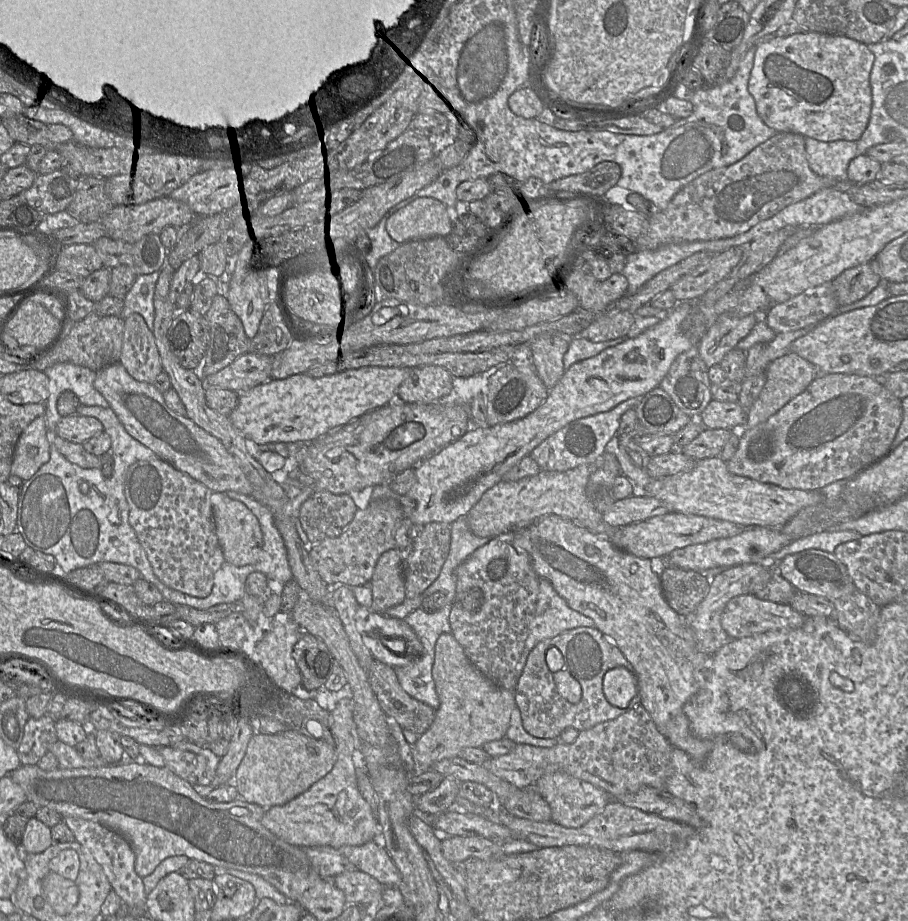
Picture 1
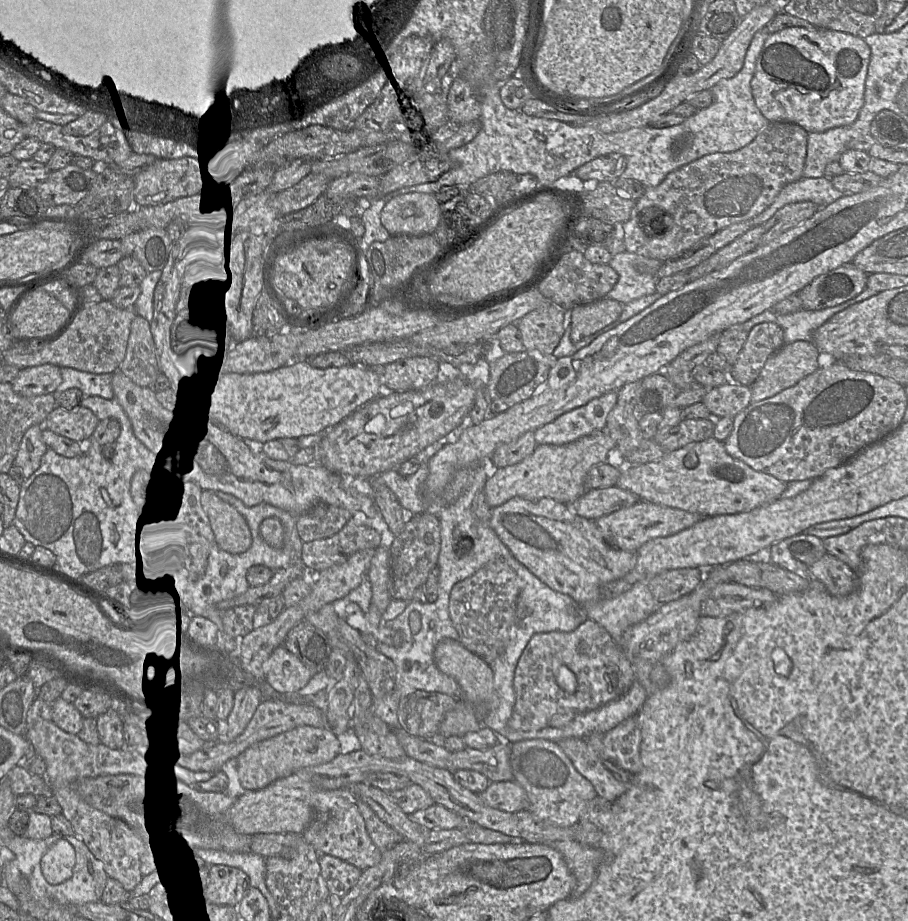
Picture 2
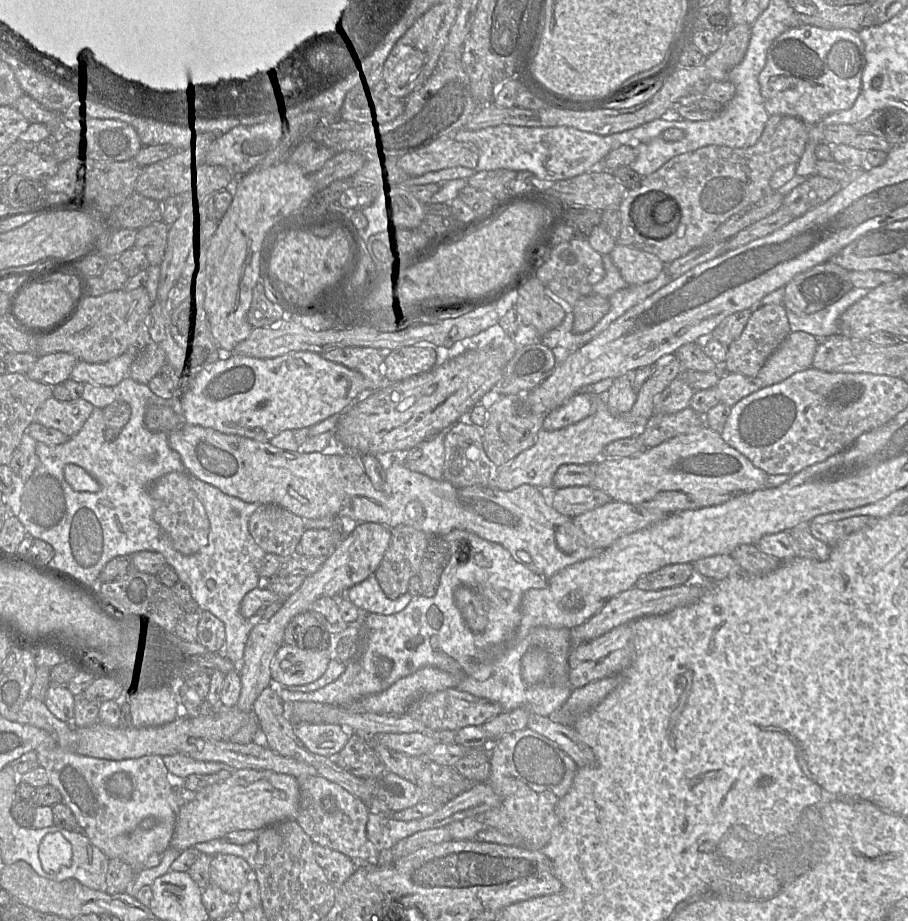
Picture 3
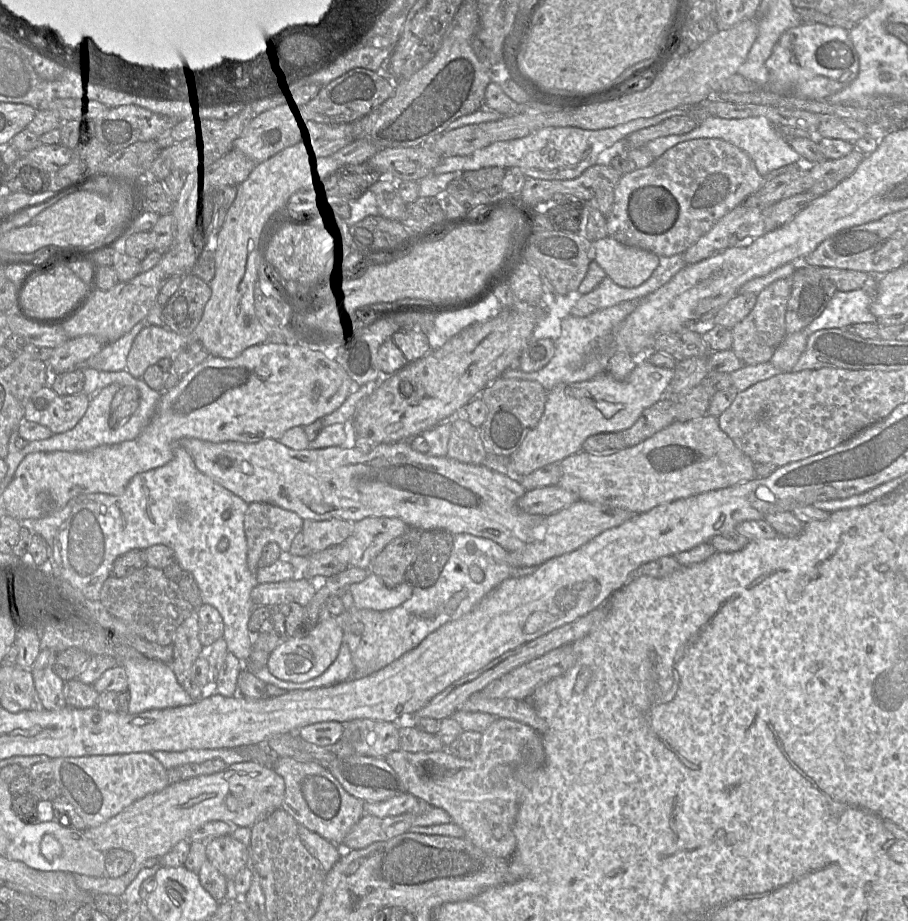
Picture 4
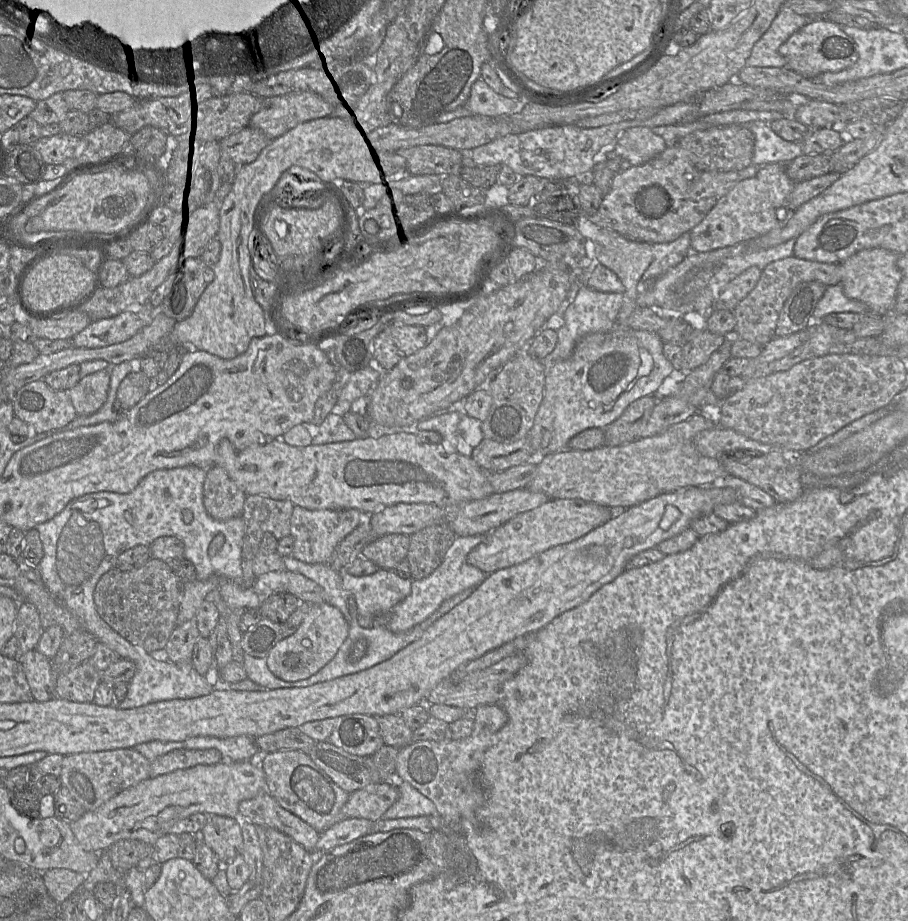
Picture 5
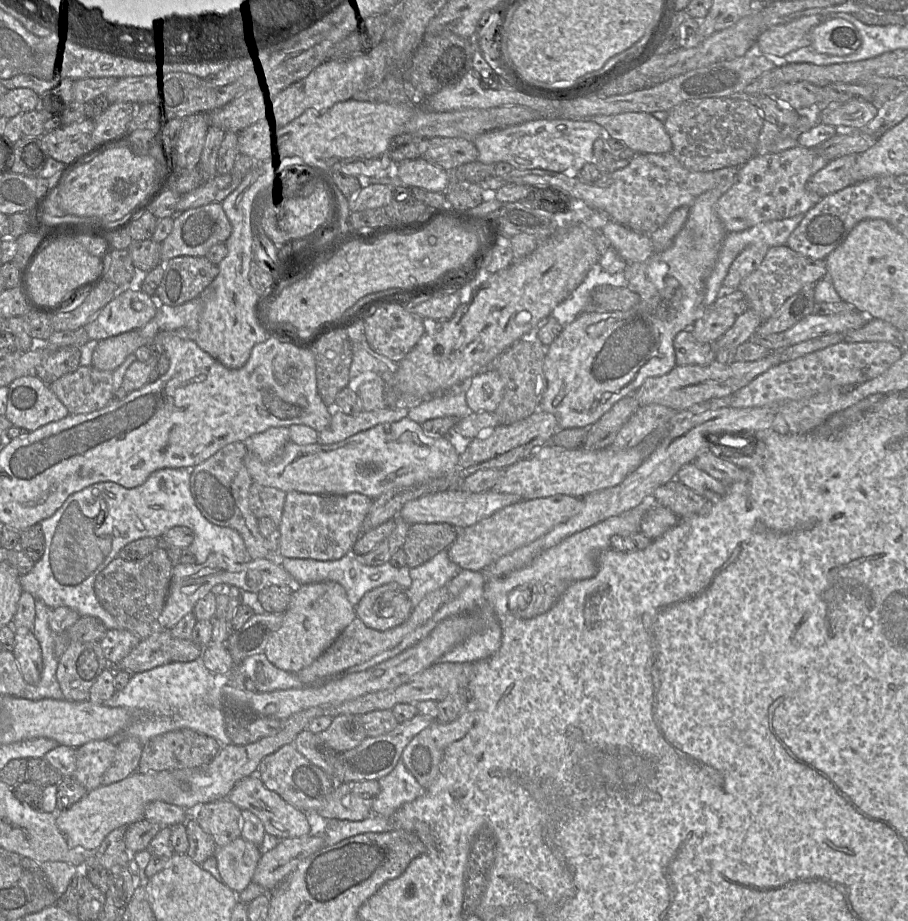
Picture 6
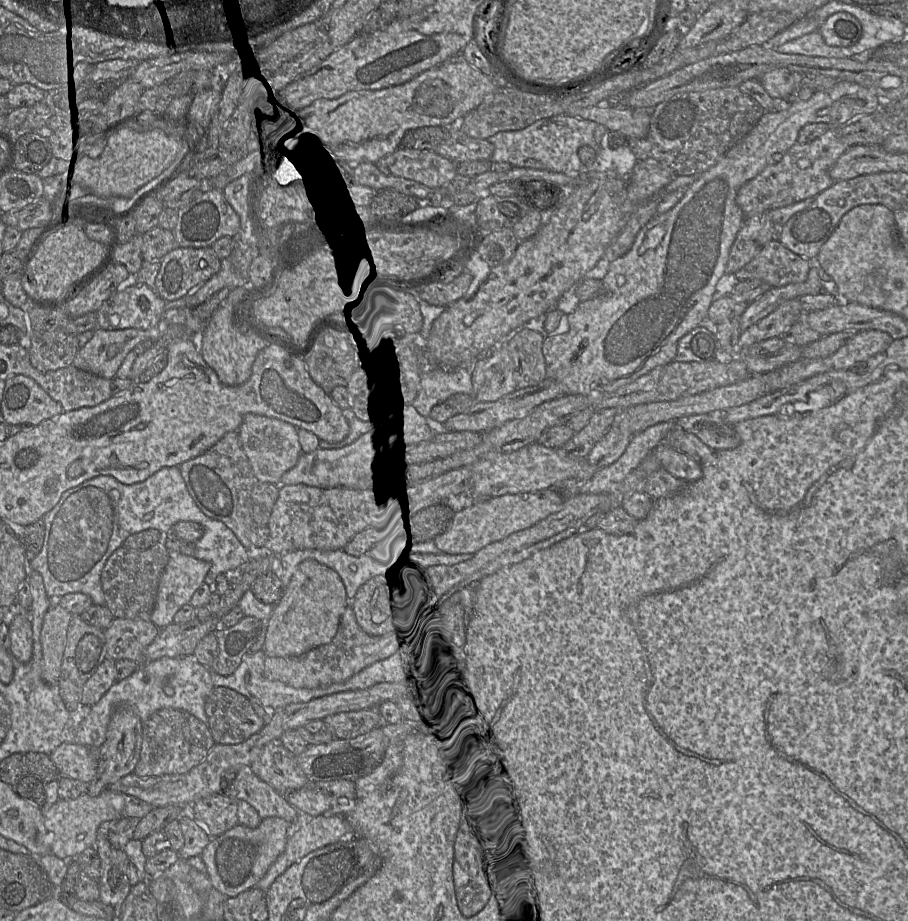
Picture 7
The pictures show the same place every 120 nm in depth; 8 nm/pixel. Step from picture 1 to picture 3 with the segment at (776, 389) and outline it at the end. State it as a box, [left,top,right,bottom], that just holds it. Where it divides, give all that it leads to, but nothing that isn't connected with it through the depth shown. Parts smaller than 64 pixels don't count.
[758,331,818,387]

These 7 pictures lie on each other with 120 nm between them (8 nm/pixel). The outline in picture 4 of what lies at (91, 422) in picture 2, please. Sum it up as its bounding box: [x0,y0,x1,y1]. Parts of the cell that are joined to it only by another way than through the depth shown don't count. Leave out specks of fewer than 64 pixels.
[24,385,90,434]

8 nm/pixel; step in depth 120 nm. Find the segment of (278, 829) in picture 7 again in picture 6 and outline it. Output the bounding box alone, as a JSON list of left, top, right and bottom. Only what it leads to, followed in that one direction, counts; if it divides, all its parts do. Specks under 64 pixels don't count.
[213,836,262,895]

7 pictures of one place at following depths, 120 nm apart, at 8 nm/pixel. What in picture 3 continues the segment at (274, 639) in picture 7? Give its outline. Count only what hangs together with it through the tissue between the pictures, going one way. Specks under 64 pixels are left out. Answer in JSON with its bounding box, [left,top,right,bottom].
[270,644,331,686]

